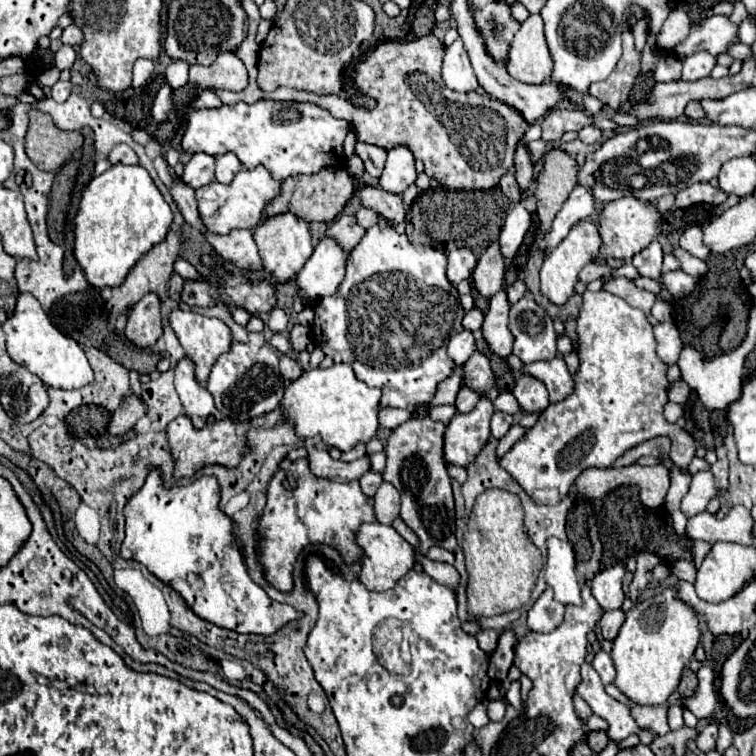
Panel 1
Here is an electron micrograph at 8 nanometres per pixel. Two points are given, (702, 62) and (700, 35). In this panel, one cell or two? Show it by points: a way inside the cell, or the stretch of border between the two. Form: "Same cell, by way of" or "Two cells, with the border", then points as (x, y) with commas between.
Two cells, with the border (682, 60), (685, 60), (687, 57), (690, 57), (691, 55), (698, 53), (699, 51), (708, 51), (711, 55), (717, 56)

